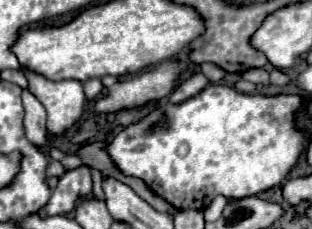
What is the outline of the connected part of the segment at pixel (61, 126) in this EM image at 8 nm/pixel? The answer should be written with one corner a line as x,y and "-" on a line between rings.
22,69
30,81
30,93
46,107
48,113
48,133
54,137
62,137
70,131
84,113
86,97
80,81
48,81
42,75
34,75
28,69

